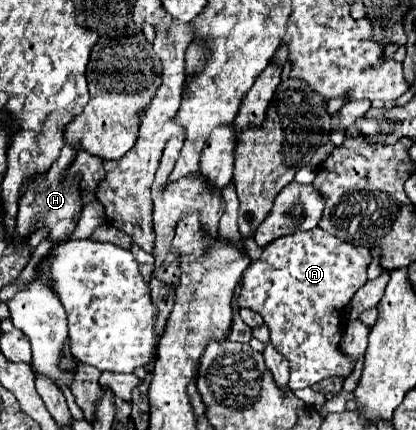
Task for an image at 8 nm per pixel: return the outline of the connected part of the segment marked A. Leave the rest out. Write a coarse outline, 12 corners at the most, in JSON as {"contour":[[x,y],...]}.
{"contour":[[314,228],[244,270],[238,304],[290,360],[290,390],[354,360],[344,310],[368,248]]}

